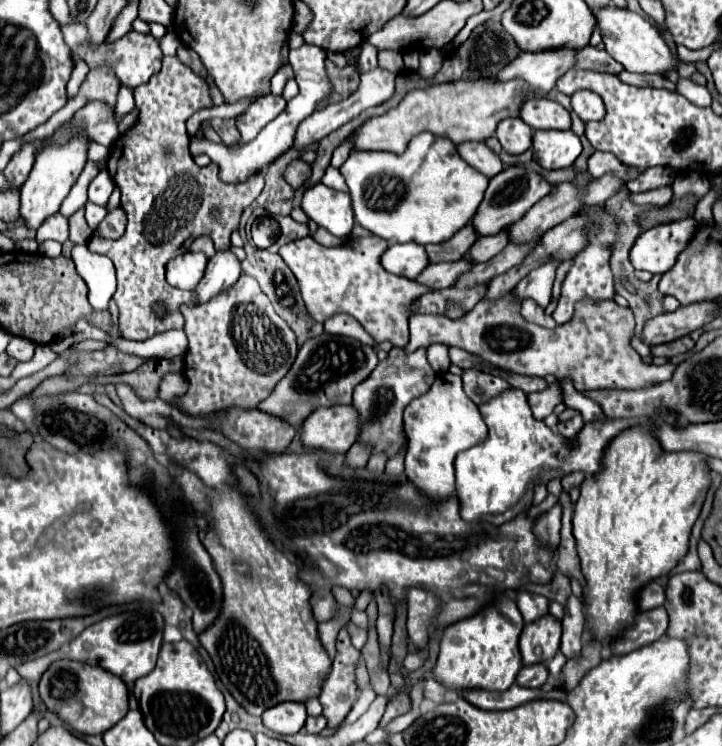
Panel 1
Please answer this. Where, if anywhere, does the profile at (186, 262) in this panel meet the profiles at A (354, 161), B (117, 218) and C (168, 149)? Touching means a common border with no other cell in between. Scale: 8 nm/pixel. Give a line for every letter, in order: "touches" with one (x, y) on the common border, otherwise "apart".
A: apart
B: apart
C: touches (167, 280)

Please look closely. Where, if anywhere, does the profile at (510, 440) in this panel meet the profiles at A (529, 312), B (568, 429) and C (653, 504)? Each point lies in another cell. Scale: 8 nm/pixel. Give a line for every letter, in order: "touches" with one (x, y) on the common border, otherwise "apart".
A: apart
B: touches (561, 434)
C: touches (607, 446)

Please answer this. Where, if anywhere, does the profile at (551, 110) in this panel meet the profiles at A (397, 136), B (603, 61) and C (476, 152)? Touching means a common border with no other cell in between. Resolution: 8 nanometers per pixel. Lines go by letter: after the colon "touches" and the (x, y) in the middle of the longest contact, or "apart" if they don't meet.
A: touches (523, 104)
B: apart
C: apart

